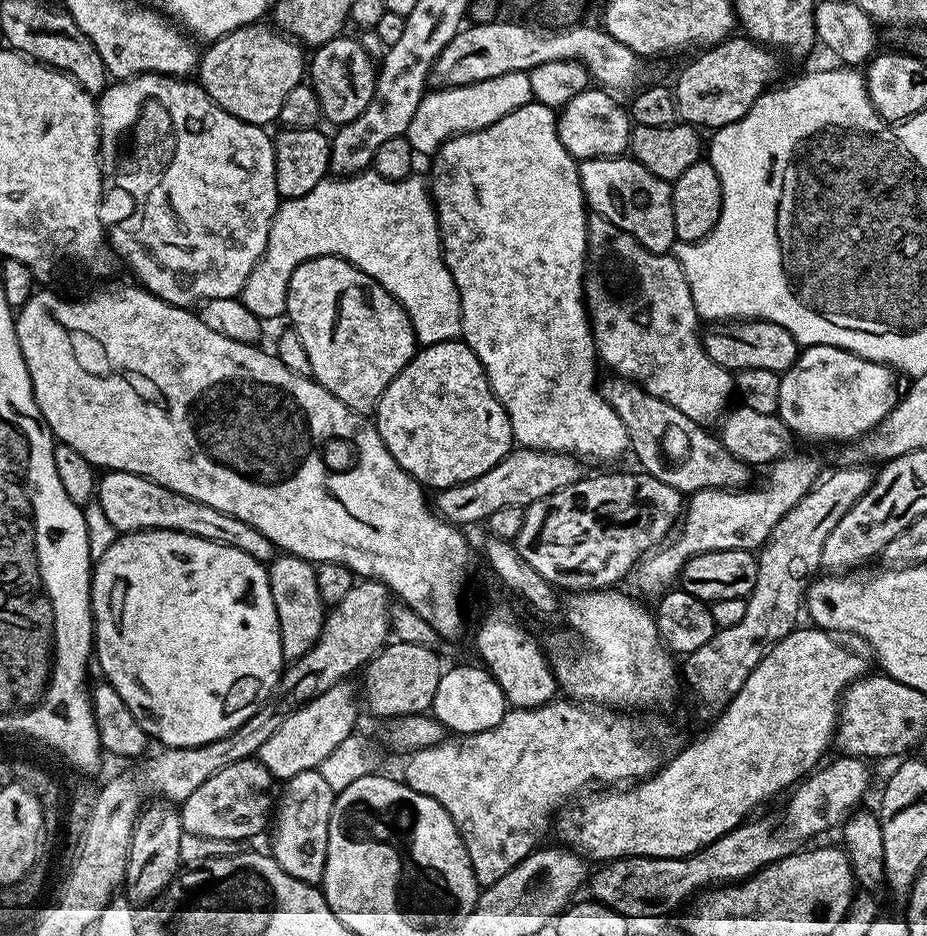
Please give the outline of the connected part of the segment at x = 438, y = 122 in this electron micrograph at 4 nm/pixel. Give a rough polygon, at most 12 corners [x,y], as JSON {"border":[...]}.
{"border":[[512,73],[437,88],[406,135],[432,154],[451,136],[506,118]]}

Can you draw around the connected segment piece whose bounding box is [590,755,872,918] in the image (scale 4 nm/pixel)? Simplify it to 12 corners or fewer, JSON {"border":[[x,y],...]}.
{"border":[[841,755],[781,812],[692,856],[622,856],[591,899],[664,916],[839,829],[865,803],[869,765]]}

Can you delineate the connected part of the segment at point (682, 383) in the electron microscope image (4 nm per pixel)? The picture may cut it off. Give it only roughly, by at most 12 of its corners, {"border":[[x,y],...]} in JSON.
{"border":[[589,215],[599,359],[699,424],[734,376],[675,255]]}

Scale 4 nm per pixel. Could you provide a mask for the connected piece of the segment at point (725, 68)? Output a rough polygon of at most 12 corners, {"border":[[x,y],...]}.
{"border":[[743,34],[703,49],[674,83],[680,120],[741,120],[777,53]]}

